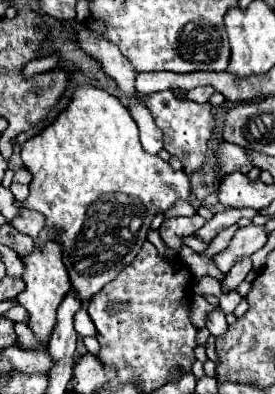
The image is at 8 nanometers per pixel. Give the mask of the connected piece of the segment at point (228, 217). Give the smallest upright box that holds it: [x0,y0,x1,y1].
[194,208,258,242]

